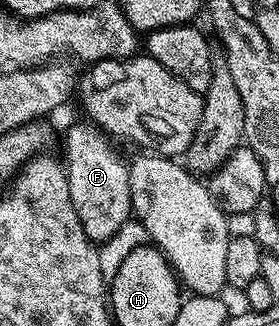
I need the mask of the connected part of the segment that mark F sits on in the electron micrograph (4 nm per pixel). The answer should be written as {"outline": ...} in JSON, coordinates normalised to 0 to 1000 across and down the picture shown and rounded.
{"outline":[[[265,383],[237,408],[237,482],[229,515],[244,549],[244,586],[258,598],[258,629],[272,635],[272,660],[287,660],[287,684],[301,709],[341,745],[369,745],[401,733],[409,721],[473,666],[473,598],[466,595],[466,509],[405,457],[398,423],[369,408],[348,383]]]}

